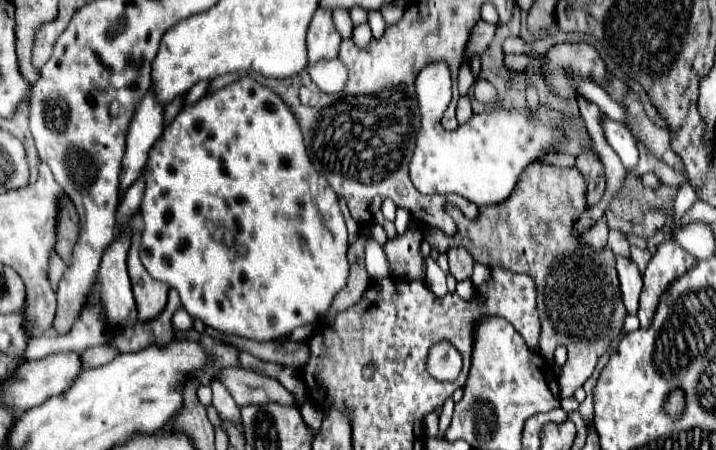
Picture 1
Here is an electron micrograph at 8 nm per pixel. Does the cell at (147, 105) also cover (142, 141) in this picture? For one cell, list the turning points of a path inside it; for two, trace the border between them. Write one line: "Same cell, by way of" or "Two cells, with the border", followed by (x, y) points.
Same cell, by way of (145, 123)

